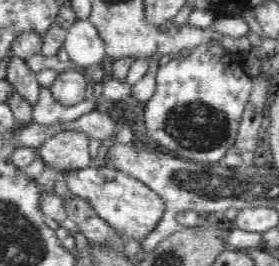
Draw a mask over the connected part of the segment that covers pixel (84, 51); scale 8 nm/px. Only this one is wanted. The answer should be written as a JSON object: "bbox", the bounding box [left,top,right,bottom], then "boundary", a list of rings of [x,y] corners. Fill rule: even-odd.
{"bbox":[63,19,107,68],"boundary":[[[76,19],[68,29],[63,47],[78,67],[95,68],[107,60],[104,40],[89,19]]]}

